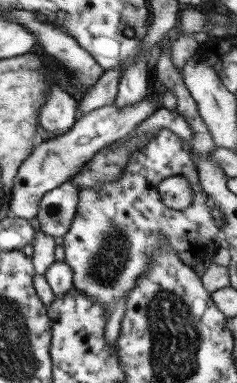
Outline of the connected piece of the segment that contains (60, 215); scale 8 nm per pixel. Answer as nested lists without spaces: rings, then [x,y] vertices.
[[[67,181],[42,196],[36,220],[43,234],[56,237],[67,233],[77,211],[79,192],[77,183]]]

